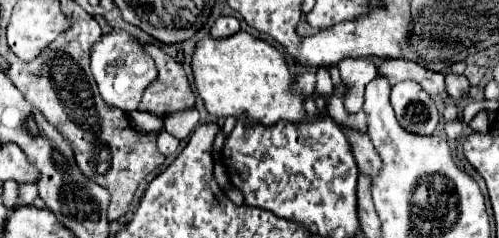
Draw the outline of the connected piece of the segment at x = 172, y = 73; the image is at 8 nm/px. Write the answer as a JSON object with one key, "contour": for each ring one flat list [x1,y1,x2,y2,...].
{"contour":[[145,45,145,51,153,57,159,77,145,89,139,109,167,117,175,111,195,107,195,95,183,67,155,45]]}

